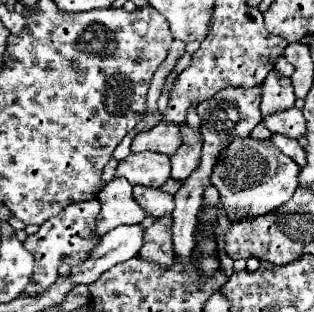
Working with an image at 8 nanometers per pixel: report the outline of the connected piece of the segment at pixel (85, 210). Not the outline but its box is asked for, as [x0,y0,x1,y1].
[24,199,100,295]

